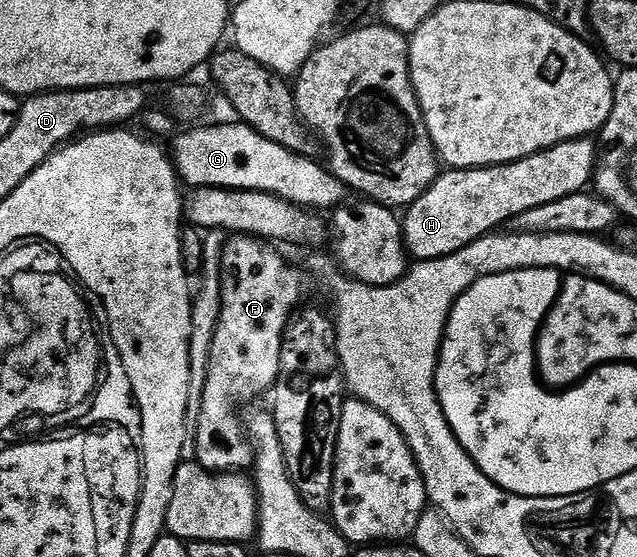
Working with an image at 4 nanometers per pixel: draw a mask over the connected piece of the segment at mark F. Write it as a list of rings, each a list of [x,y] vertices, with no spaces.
[[[257,239],[233,240],[226,244],[224,250],[221,320],[214,331],[213,346],[210,348],[208,375],[195,441],[196,464],[210,473],[242,472],[244,465],[246,468],[252,462],[255,454],[243,432],[243,421],[240,421],[237,411],[252,397],[265,392],[268,394],[274,388],[279,372],[281,341],[285,337],[289,318],[302,304],[301,296],[305,293],[302,270],[288,269],[284,259],[275,250],[268,249],[273,247]]]

